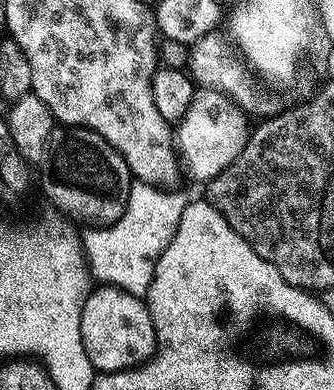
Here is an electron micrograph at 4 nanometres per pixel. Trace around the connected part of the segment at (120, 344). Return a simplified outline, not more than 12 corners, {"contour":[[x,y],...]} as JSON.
{"contour":[[98,286],[82,307],[84,354],[98,374],[154,355],[145,299]]}

